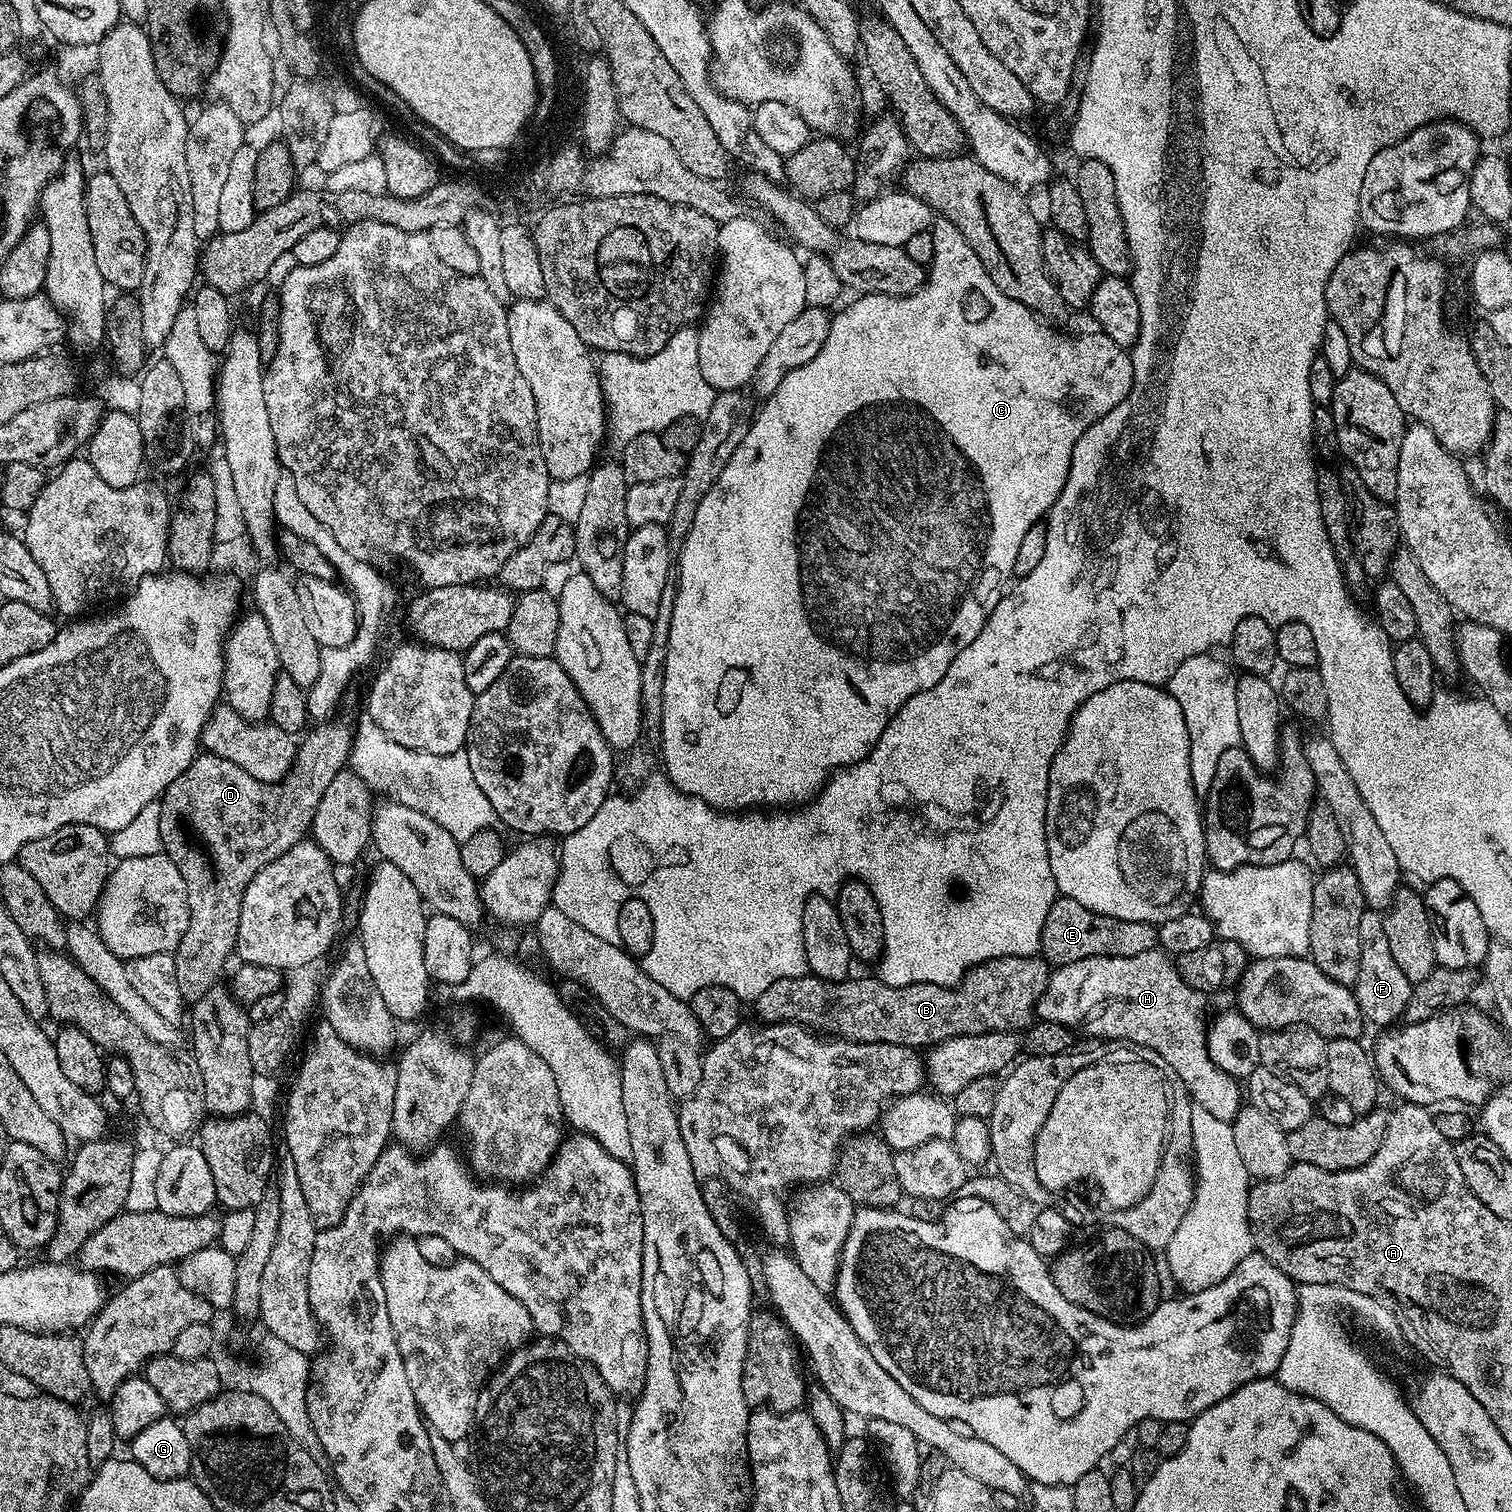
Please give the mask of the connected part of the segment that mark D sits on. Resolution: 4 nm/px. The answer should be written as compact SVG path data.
M328 720L310 732L303 737L302 751L293 762L292 769L279 784L267 784L246 774L242 766L230 762L225 756L200 754L159 797L161 849L163 855L168 856L178 868L188 903L188 925L174 953L176 977L185 1001L199 1000L215 983L214 974L218 966L228 955L233 955L242 914L242 898L250 882L266 865L286 854L290 846L309 835L318 802L322 802L322 794L326 794L326 786L330 786L330 782L334 782L336 775L345 771L349 763L354 739L353 725L348 725L344 720Z

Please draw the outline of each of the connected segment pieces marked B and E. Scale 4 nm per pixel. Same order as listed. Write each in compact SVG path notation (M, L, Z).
M1003 956L976 964L965 972L959 984L947 988L937 984L911 984L891 988L883 979L823 980L805 974L774 982L754 1001L754 1007L764 1024L800 1024L824 1038L849 1040L852 1044L903 1044L905 1048L918 1050L922 1044L940 1044L955 1036L1027 1029L1034 1020L1031 1003L1043 991L1049 975L1049 965L1043 959L1032 956Z
M1060 896L1050 906L1044 919L1038 952L1049 965L1059 966L1079 962L1082 958L1121 956L1130 958L1143 952L1151 952L1158 944L1158 928L1141 920L1123 920L1103 916L1069 896Z

